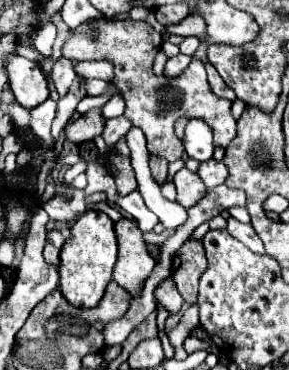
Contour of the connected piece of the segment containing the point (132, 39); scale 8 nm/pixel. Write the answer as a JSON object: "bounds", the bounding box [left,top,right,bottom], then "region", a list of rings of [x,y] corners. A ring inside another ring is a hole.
{"bounds":[63,19,235,161],"region":[[[91,19],[91,23],[83,23],[77,29],[71,29],[71,37],[63,45],[63,57],[67,59],[111,59],[115,65],[113,83],[121,89],[123,99],[127,101],[125,115],[131,119],[135,127],[141,127],[147,137],[147,149],[151,155],[165,157],[167,161],[181,159],[181,141],[173,131],[173,123],[179,117],[199,117],[207,121],[213,129],[215,147],[227,147],[235,137],[235,119],[231,115],[231,101],[217,97],[209,83],[203,63],[197,59],[187,67],[187,75],[179,75],[175,79],[155,77],[153,75],[153,59],[161,47],[161,33],[157,33],[145,21],[133,19]],[[93,31],[99,31],[97,39],[93,39]]]}

